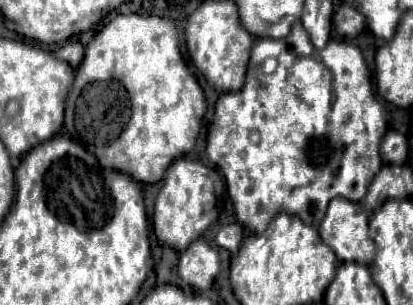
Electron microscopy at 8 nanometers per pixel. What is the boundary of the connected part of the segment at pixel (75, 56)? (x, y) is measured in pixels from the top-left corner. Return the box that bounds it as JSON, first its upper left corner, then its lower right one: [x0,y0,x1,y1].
[56,39,84,67]

